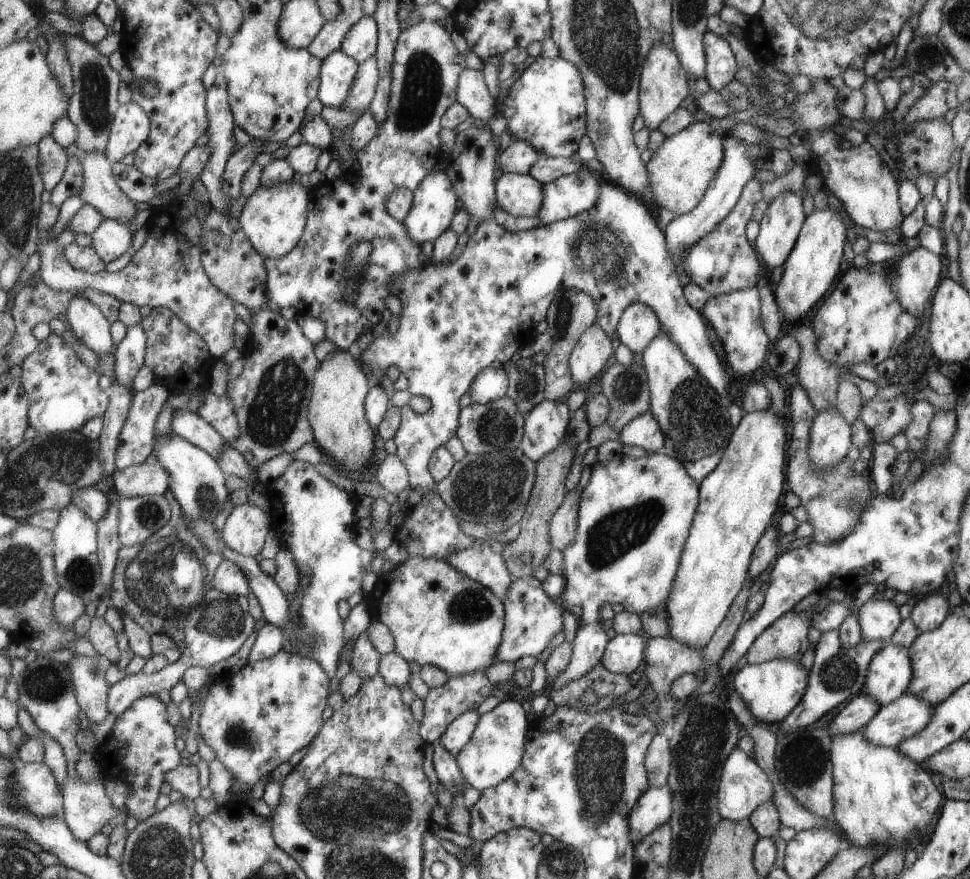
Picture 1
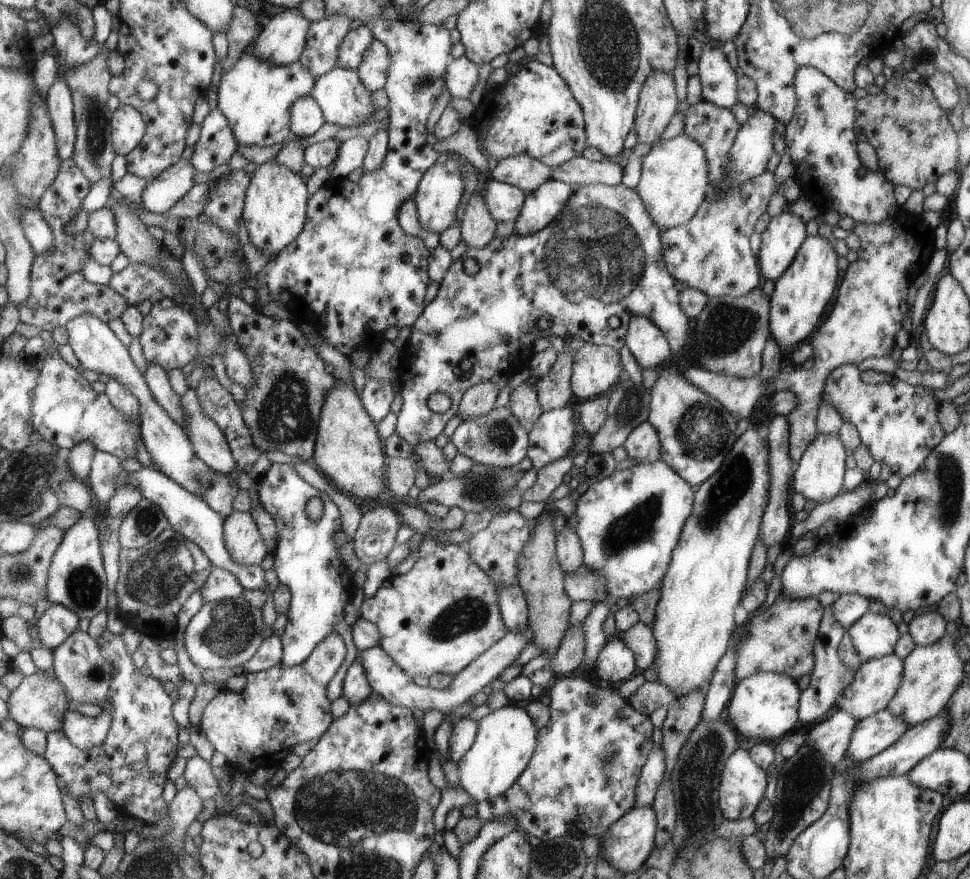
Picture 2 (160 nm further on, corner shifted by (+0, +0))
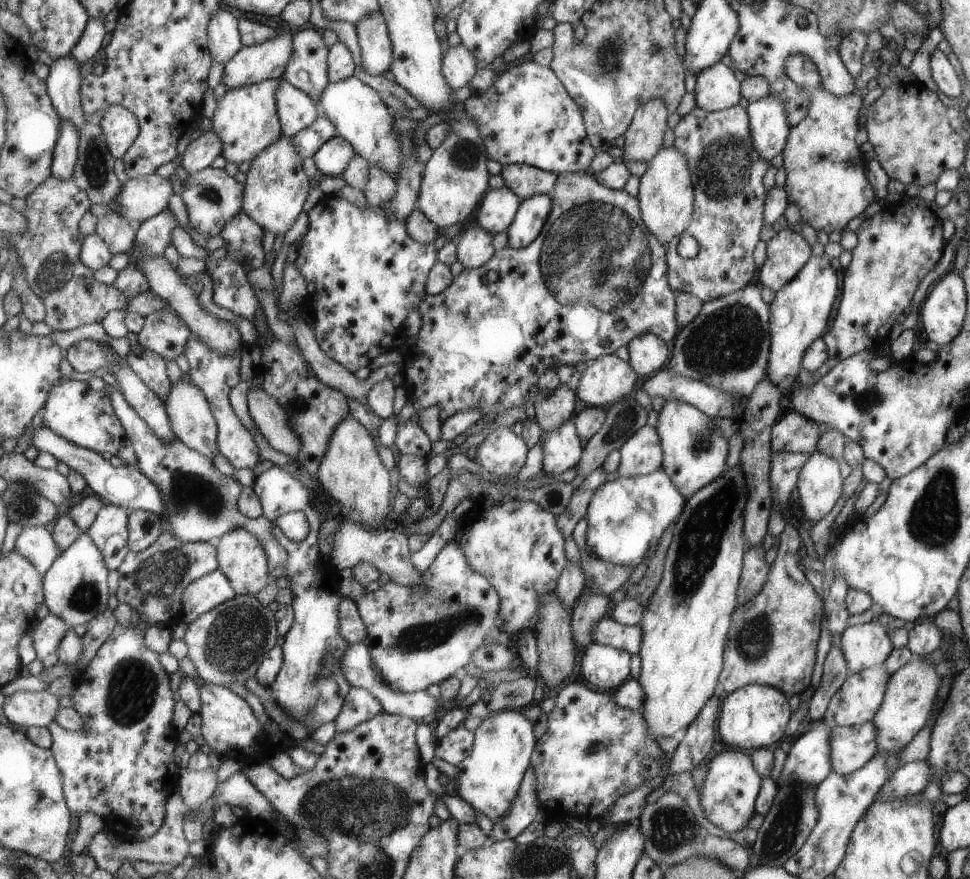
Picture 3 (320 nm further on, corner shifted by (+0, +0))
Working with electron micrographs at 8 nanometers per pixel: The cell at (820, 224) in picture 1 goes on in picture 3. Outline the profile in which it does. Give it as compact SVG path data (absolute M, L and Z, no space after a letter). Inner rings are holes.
M821 255L811 256L798 274L775 293L770 304L771 348L766 366L766 379L781 392L783 388L789 388L795 382L801 370L801 356L805 354L806 348L817 339L817 336L822 337L826 334L837 290L839 284L835 272L829 266L829 259Z

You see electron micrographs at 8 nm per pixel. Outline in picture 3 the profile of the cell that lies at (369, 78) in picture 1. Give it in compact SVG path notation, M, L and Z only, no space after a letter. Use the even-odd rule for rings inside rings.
M382 10L364 16L355 27L361 48L363 70L373 77L391 70L394 44Z

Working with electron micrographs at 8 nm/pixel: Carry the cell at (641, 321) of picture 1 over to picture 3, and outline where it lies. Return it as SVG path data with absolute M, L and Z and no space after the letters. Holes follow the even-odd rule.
M651 333L634 336L626 344L631 368L639 373L641 380L654 374L667 360L665 341Z

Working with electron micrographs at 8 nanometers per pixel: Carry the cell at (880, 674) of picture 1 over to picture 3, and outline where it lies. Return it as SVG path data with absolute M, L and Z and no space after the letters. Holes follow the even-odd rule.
M879 665L847 675L843 684L829 699L821 720L831 729L833 727L860 725L871 721L882 704L887 679L889 679L889 675Z

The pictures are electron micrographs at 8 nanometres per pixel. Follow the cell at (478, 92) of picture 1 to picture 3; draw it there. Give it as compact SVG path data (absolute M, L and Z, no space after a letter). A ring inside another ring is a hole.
M461 43L443 52L442 75L452 90L466 86L476 67L474 56Z

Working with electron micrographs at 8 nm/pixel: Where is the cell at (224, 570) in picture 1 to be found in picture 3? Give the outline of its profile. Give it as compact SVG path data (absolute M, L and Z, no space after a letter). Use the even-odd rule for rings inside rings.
M220 569L192 582L184 592L181 622L185 625L197 620L229 599L237 596L230 578Z

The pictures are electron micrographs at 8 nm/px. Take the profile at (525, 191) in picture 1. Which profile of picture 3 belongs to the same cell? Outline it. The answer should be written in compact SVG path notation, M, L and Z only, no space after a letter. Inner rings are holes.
M507 187L487 192L476 213L476 224L492 235L510 226L518 210L520 200Z

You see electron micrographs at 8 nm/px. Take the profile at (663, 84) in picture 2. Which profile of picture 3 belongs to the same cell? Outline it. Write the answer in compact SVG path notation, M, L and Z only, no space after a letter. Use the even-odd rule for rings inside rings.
M656 96L643 102L633 118L633 122L623 133L625 146L624 160L637 160L647 163L658 154L665 132L667 108Z

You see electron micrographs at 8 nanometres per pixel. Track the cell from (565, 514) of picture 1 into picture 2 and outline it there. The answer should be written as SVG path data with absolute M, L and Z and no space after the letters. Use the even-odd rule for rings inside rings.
M567 522L556 534L554 545L557 549L558 563L561 565L563 574L574 573L582 565L582 548L580 540L574 531L569 528Z

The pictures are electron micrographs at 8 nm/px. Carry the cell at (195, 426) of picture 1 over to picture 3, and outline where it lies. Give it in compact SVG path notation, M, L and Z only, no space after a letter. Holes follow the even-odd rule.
M143 349L140 354L129 352L126 360L131 368L154 390L163 400L170 395L172 384L167 374L167 362L156 352Z

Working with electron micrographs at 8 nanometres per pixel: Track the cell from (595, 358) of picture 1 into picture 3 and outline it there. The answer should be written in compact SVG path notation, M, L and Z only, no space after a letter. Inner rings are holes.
M613 353L592 360L580 374L575 396L587 406L605 409L633 390L637 380L633 369Z

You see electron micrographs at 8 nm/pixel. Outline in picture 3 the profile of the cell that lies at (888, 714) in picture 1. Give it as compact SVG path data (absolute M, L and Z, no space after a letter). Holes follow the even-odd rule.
M871 721L833 727L830 734L831 772L839 776L857 771L876 754L876 728Z

